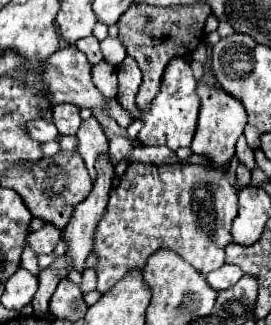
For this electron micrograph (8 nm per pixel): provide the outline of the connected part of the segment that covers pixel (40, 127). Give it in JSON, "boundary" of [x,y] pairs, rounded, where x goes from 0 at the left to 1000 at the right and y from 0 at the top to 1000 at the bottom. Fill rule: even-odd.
{"boundary":[[[118,369],[96,382],[96,406],[118,418],[133,437],[177,437],[214,425],[214,400],[199,382],[177,382],[170,369]]]}

